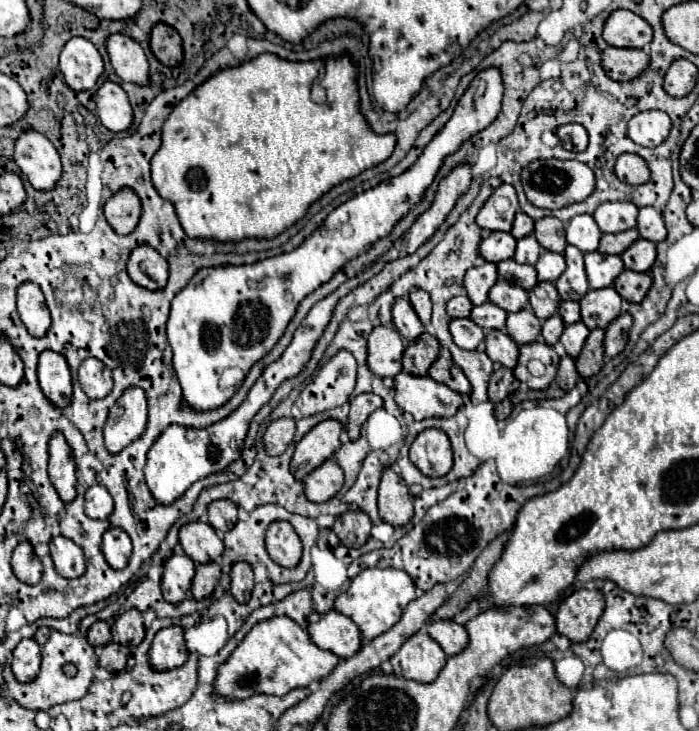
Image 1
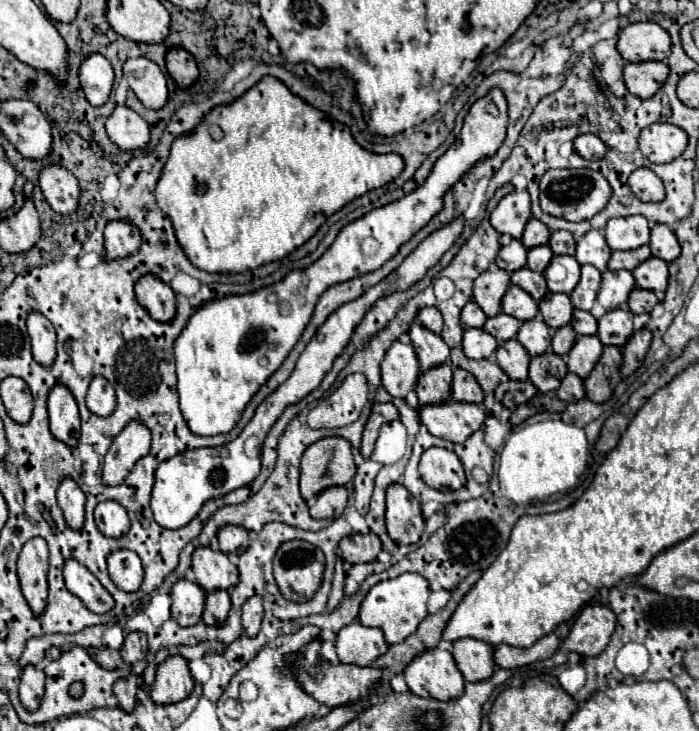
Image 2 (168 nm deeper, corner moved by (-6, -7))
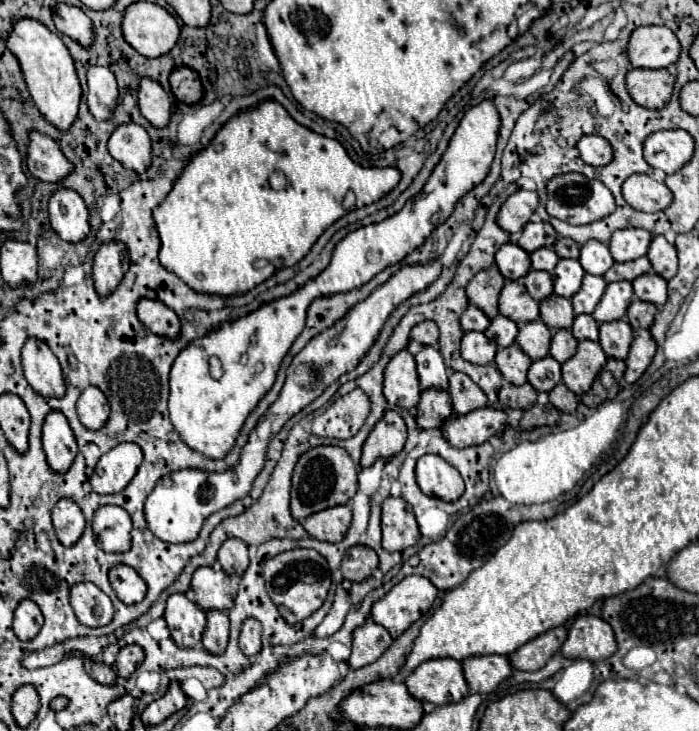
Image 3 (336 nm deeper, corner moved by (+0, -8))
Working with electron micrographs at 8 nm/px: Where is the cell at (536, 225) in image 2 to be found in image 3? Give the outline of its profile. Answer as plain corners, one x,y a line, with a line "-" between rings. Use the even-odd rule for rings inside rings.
527,222
517,244
531,254
537,248
551,248
555,238
557,238
557,232
549,222

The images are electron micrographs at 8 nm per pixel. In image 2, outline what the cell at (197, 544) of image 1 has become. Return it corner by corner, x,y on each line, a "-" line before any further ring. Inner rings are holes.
201,547
193,553
193,573
197,577
197,585
207,593
231,589
239,579
239,571
229,557
223,551
213,551
211,547

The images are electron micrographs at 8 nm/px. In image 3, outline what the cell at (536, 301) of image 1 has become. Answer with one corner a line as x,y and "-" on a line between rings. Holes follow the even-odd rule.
547,296
545,300
539,302
539,310
541,310
541,320
549,326
549,328
571,328
575,312
571,306
571,300
561,298
561,296

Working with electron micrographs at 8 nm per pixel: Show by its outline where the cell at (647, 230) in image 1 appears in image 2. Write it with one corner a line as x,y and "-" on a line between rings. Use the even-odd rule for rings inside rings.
661,223
651,227
649,247
651,247
653,257
659,257
659,259
663,259
667,263
671,263
673,259
677,259
681,255
681,247
677,243
675,233
667,225
661,225

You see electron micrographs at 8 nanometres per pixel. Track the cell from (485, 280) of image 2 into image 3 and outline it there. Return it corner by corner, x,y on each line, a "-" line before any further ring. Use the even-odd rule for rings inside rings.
489,266
485,270
479,270
471,278
471,282
467,284
467,296
479,310
485,312
487,318
495,318
499,314
497,300
503,284
505,284
505,278
501,276
499,268

